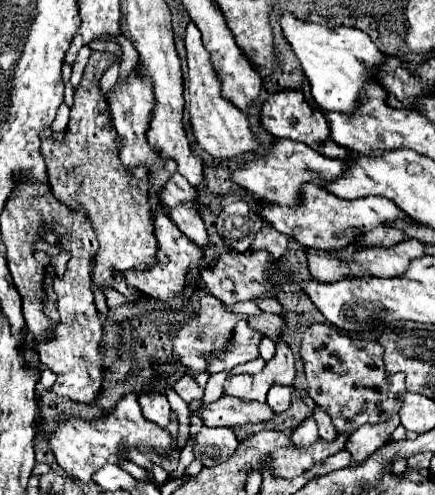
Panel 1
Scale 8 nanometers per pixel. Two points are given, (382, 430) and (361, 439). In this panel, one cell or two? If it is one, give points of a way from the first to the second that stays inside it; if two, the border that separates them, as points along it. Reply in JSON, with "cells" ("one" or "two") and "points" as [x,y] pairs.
{"cells":"one","points":[[372,432]]}

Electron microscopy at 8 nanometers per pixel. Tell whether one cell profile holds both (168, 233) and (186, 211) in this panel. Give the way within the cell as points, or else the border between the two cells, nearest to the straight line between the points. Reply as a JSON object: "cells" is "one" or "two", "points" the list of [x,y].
{"cells":"two","points":[[169,214],[171,221],[177,225],[179,231],[191,243],[195,243],[195,245],[202,247],[204,250]]}

